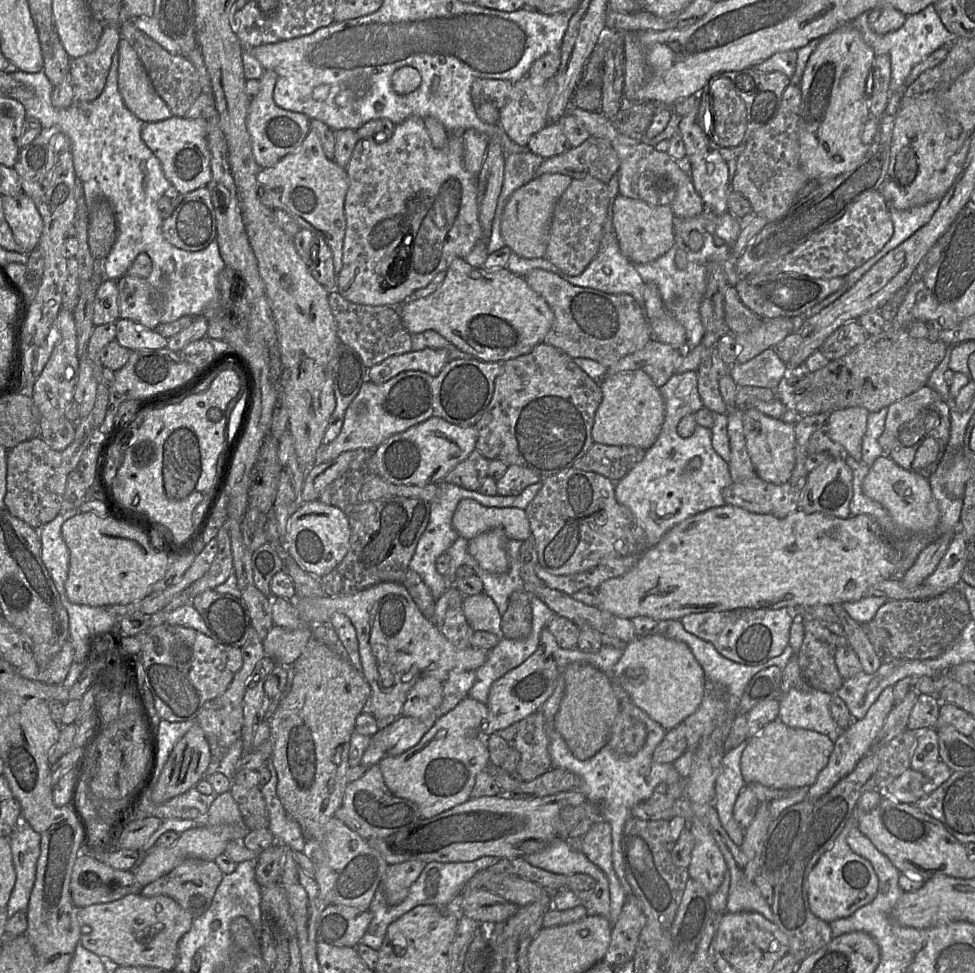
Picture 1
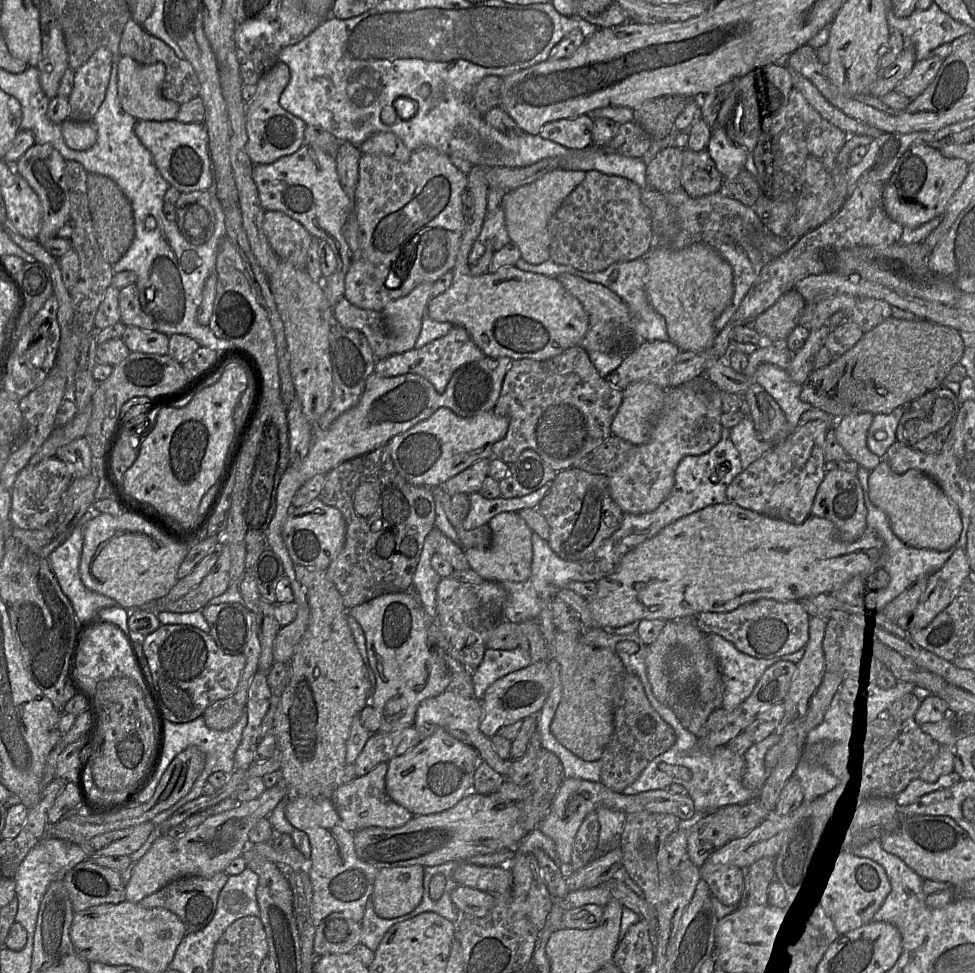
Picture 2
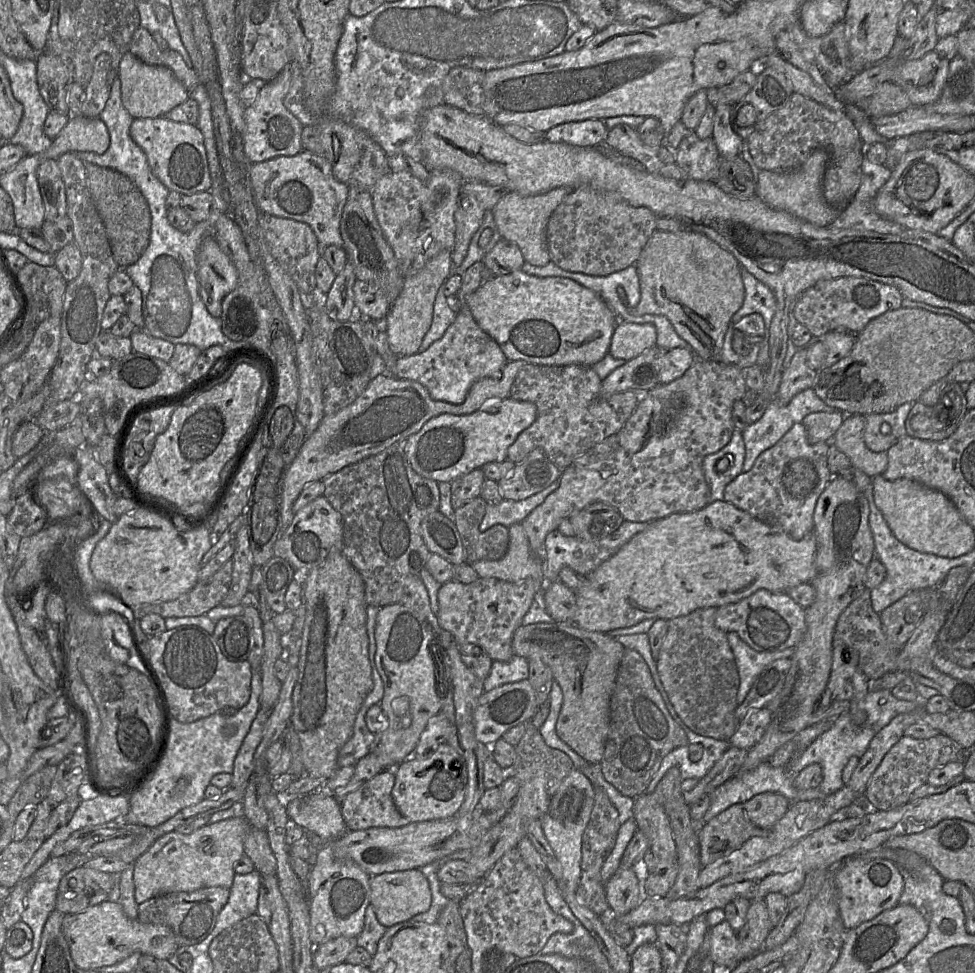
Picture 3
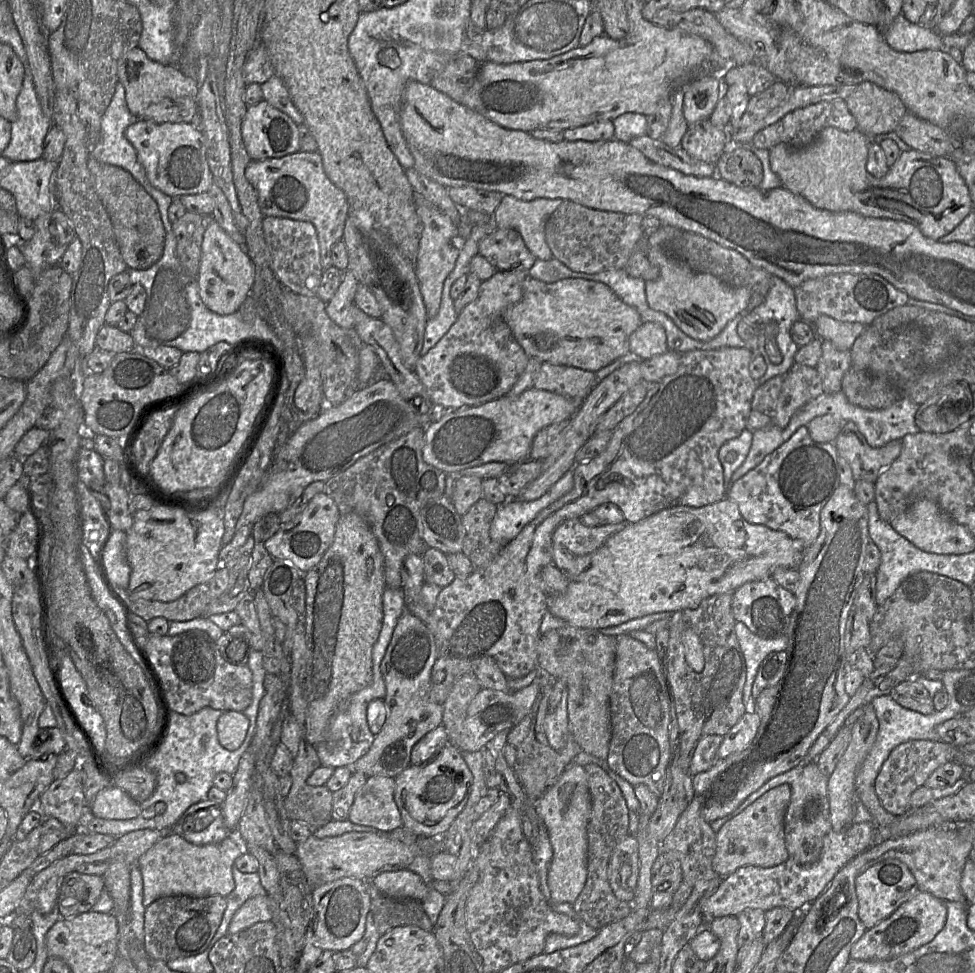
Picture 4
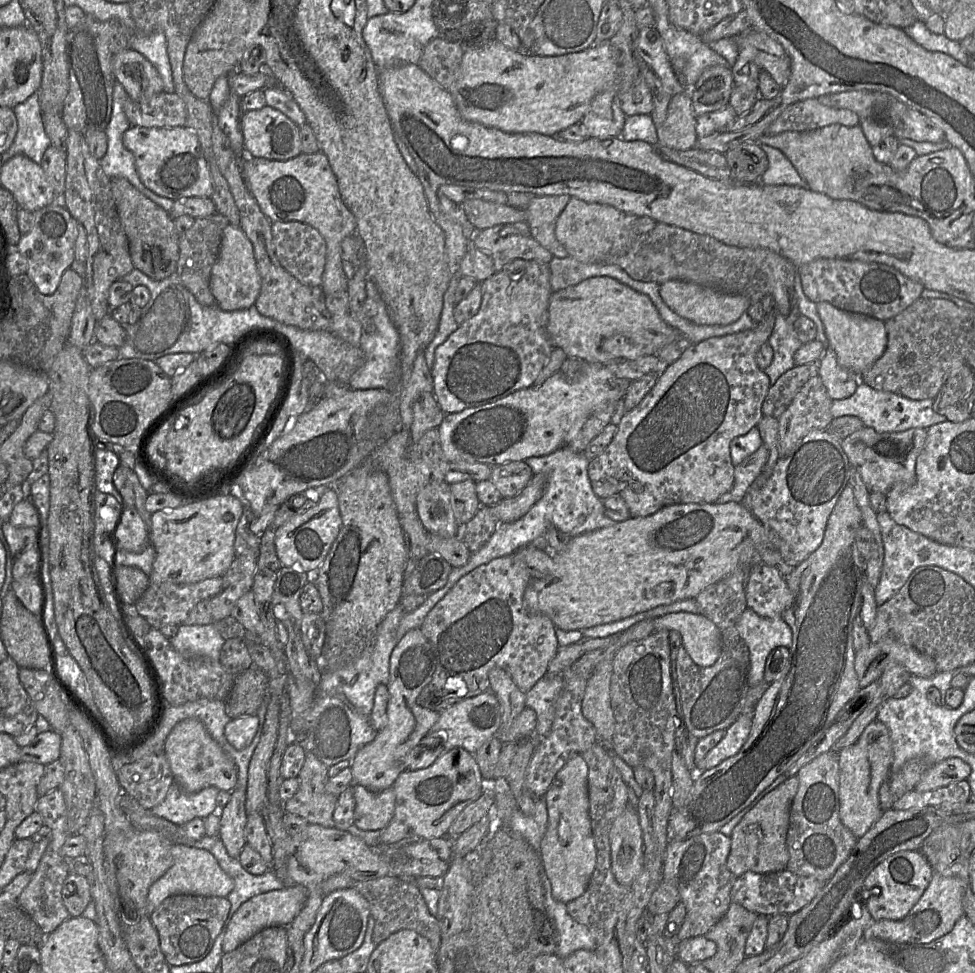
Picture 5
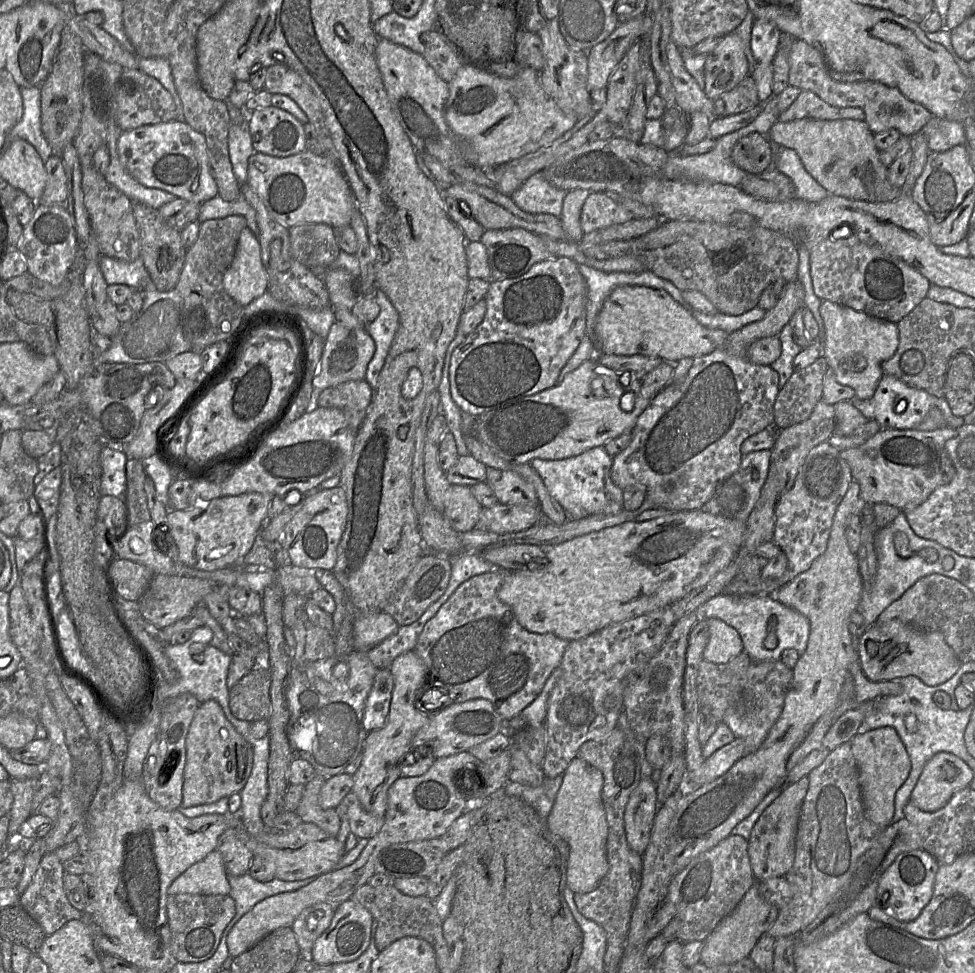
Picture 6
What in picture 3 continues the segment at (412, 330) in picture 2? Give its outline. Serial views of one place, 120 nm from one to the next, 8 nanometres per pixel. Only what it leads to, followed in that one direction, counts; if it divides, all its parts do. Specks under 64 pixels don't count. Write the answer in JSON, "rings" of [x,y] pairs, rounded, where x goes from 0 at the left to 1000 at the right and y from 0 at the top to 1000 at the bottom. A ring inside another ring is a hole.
{"rings":[[[452,258],[439,267],[425,283],[415,286],[411,301],[401,312],[394,328],[399,358],[404,366],[413,367],[429,362],[429,358],[443,332],[448,300],[464,281],[463,263],[464,258]]]}

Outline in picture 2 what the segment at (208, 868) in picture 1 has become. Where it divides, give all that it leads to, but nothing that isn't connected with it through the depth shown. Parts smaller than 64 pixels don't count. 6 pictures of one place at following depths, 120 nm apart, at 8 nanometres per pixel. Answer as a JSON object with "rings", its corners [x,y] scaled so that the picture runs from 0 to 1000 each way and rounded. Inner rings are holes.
{"rings":[[[230,895],[224,896],[216,901],[197,900],[185,902],[148,922],[139,929],[151,934],[171,934],[182,940],[187,947],[191,960],[202,958],[210,954],[217,946],[223,933],[225,919],[231,911],[233,903],[234,899]]]}

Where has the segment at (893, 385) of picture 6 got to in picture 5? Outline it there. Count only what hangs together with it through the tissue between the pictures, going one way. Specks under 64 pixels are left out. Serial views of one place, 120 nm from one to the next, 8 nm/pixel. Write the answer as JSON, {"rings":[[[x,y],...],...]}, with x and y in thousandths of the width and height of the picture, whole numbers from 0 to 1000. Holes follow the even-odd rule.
{"rings":[[[881,394],[876,405],[863,411],[853,411],[852,427],[854,431],[863,428],[880,429],[887,439],[896,441],[899,445],[926,444],[937,440],[952,441],[970,433],[967,427],[957,421],[957,411],[935,411],[915,403],[902,402]]]}

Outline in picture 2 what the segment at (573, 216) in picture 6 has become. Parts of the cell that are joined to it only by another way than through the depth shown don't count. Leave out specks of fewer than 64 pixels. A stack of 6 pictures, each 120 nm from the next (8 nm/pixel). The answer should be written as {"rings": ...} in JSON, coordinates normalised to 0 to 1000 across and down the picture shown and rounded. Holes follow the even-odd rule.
{"rings":[[[569,174],[548,187],[531,192],[517,200],[517,217],[522,245],[542,270],[555,271],[564,266],[562,229],[579,203],[599,185],[601,177]]]}

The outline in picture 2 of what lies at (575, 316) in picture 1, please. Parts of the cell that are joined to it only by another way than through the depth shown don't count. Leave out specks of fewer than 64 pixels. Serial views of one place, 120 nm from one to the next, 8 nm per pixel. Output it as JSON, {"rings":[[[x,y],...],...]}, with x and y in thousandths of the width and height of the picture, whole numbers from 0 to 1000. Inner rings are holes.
{"rings":[[[576,281],[569,285],[575,293],[591,305],[603,324],[603,338],[595,353],[602,362],[627,363],[648,360],[650,338],[647,321],[642,311],[631,301],[616,292],[607,291],[597,286]]]}

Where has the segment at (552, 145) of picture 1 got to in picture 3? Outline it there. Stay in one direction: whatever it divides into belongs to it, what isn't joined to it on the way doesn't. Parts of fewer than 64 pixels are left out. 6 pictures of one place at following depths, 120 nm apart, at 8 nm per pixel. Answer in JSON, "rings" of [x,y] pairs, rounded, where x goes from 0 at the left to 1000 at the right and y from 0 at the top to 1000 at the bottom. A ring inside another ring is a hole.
{"rings":[[[604,122],[573,127],[558,137],[562,146],[577,146],[596,151],[619,148],[625,133],[617,123]]]}

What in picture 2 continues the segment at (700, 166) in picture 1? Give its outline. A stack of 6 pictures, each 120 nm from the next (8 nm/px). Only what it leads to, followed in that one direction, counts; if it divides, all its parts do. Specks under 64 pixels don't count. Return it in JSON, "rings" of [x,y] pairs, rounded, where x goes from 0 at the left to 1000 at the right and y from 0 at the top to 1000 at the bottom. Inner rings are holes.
{"rings":[[[735,123],[729,132],[729,140],[723,154],[741,182],[753,181],[762,174],[764,164],[767,162],[767,155],[750,145],[743,132],[735,127]]]}

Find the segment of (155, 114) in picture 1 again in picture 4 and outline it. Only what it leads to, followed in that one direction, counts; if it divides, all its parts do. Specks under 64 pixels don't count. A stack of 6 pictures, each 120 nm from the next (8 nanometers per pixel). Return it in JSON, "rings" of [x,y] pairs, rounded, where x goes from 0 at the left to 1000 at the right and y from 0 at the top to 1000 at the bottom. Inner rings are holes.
{"rings":[[[139,48],[131,52],[121,64],[121,81],[128,91],[129,107],[139,121],[146,121],[150,112],[166,102],[195,100],[201,102],[202,83],[187,75],[183,67],[168,67],[155,62],[148,52]]]}

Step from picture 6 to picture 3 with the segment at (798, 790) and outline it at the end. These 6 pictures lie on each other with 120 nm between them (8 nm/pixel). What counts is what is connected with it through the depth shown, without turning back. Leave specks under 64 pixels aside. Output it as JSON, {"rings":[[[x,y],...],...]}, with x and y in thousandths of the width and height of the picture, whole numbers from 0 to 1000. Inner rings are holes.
{"rings":[[[792,814],[781,815],[765,824],[746,830],[722,846],[715,856],[718,872],[718,888],[720,891],[749,879],[771,860],[785,860],[789,858],[794,848],[809,831],[811,825],[803,817]]]}

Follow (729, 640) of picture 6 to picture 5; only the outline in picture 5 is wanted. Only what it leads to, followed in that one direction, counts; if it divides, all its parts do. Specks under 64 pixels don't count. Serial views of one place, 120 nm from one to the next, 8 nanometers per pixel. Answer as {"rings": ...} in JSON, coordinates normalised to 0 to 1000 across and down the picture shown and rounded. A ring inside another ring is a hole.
{"rings":[[[688,630],[669,636],[672,650],[694,649],[699,663],[710,678],[719,686],[733,682],[739,671],[739,651],[736,644],[720,631]]]}

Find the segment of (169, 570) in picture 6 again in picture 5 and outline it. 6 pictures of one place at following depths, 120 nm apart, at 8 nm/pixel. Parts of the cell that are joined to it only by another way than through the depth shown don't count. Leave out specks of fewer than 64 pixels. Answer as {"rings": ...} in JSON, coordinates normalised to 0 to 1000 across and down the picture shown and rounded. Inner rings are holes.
{"rings":[[[126,521],[124,525],[124,536],[118,547],[121,564],[122,566],[145,567],[154,560],[152,539],[138,521]]]}

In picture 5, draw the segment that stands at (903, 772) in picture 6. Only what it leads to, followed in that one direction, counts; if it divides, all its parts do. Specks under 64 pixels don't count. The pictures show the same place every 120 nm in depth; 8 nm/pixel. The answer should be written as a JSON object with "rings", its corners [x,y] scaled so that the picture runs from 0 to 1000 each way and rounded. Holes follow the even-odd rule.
{"rings":[[[902,740],[893,742],[877,764],[861,773],[862,842],[879,861],[904,840],[902,813],[914,797],[916,768],[911,748]]]}

